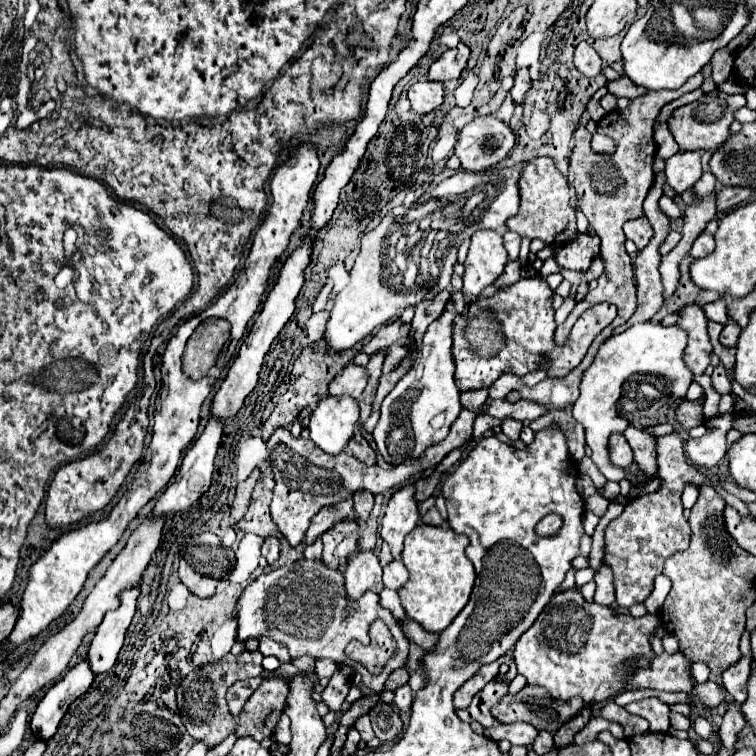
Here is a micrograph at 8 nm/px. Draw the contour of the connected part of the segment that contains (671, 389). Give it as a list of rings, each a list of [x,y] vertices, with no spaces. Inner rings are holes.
[[[634,324],[622,334],[610,336],[594,356],[594,362],[582,374],[580,398],[572,406],[574,420],[584,426],[586,442],[592,448],[592,460],[606,476],[606,480],[620,482],[626,477],[622,468],[614,468],[608,460],[610,434],[622,434],[634,420],[652,416],[662,406],[684,398],[692,382],[692,372],[682,360],[686,348],[686,332],[678,326],[662,324]]]

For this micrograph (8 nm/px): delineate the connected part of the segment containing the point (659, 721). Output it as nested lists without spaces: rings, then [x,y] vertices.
[[[644,698],[640,702],[632,702],[624,706],[630,714],[638,714],[650,722],[652,732],[666,732],[670,728],[668,720],[668,704],[664,704],[660,698]]]

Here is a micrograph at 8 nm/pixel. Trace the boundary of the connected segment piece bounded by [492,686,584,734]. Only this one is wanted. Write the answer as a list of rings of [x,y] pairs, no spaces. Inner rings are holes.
[[[524,686],[516,696],[506,694],[500,704],[492,708],[492,716],[502,724],[528,722],[538,730],[548,730],[554,734],[582,708],[584,702],[580,698],[560,702],[552,700],[544,688]]]

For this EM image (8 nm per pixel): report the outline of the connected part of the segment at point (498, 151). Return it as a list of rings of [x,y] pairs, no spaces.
[[[476,116],[458,132],[458,142],[456,142],[454,154],[460,158],[462,170],[484,172],[484,170],[496,166],[498,162],[502,162],[514,148],[514,142],[516,142],[516,138],[508,124],[500,122],[494,116]]]

